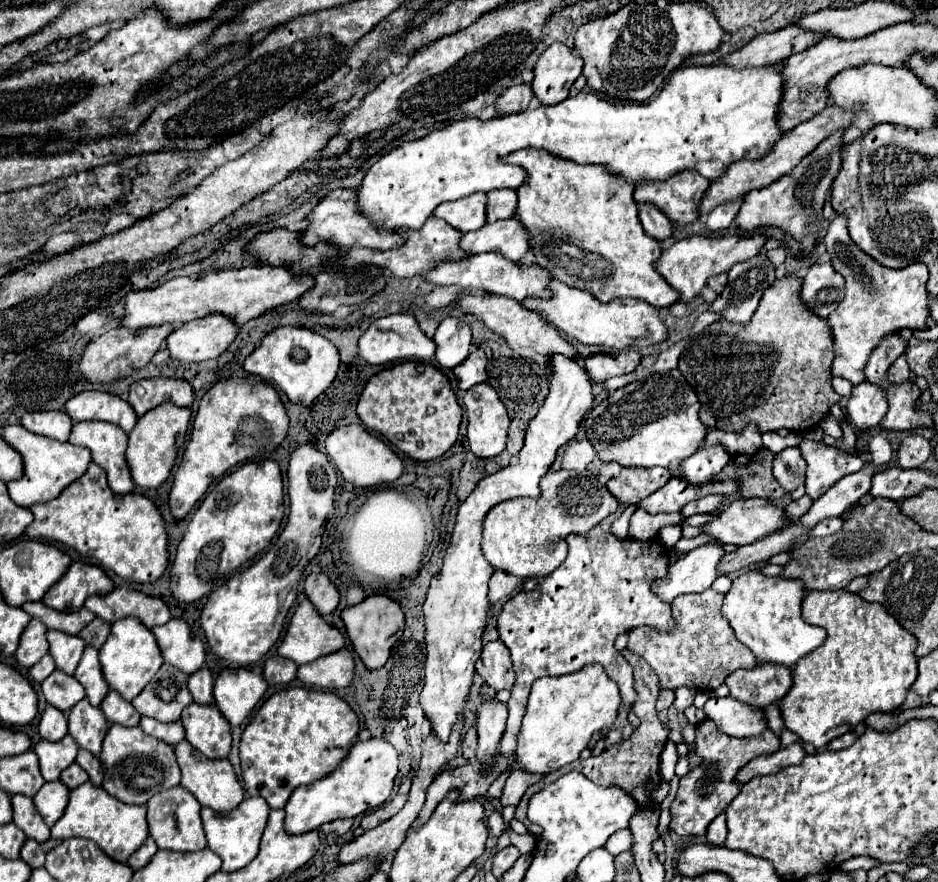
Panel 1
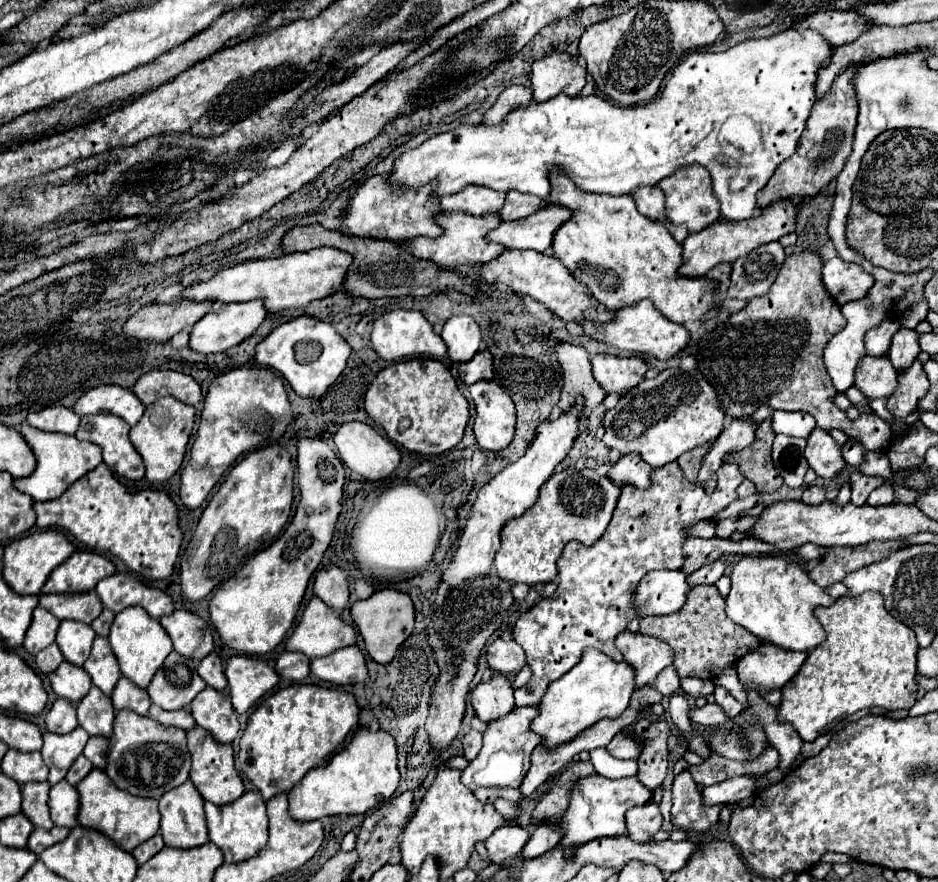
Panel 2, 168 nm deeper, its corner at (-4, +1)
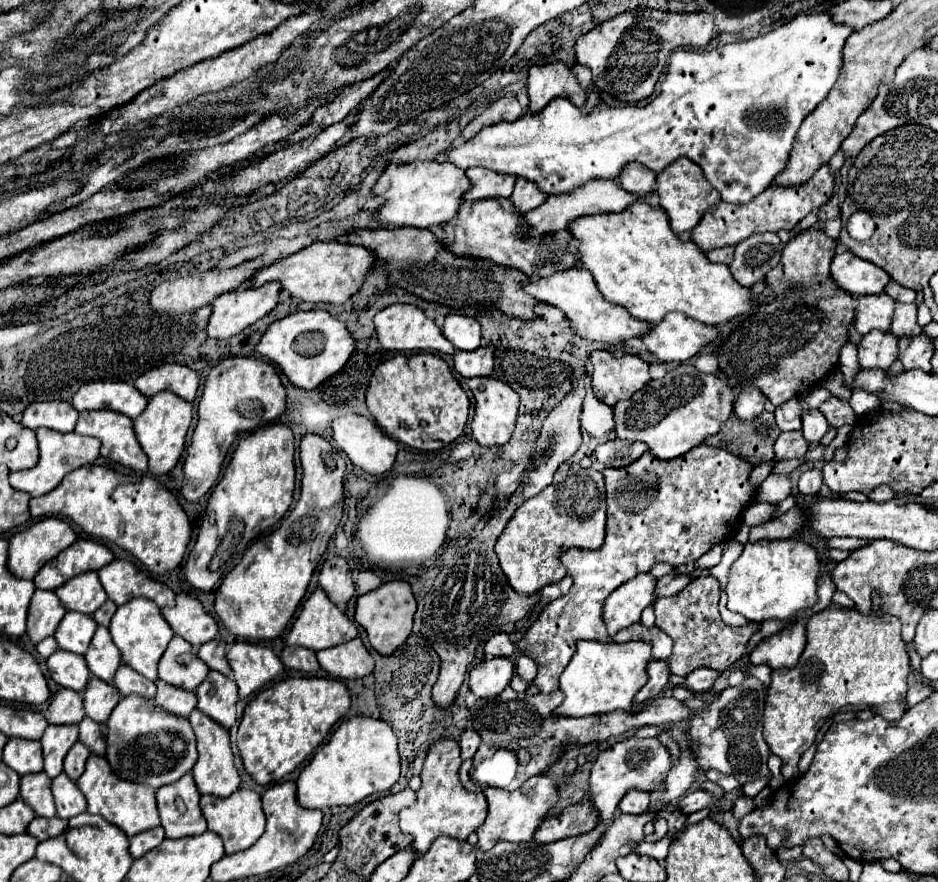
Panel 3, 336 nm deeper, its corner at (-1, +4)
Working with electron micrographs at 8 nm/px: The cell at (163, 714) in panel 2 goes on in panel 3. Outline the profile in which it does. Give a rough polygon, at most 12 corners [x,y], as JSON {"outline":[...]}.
{"outline":[[157,681],[155,705],[189,717],[195,693]]}

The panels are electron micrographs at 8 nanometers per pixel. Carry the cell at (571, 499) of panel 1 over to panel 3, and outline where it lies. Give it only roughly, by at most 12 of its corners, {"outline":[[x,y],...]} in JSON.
{"outline":[[557,471],[513,513],[495,553],[531,595],[565,549],[603,545],[601,471]]}

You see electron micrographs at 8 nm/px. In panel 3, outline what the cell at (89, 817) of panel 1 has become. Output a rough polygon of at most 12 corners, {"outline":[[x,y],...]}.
{"outline":[[91,755],[77,781],[87,811],[127,837],[159,827],[155,789]]}

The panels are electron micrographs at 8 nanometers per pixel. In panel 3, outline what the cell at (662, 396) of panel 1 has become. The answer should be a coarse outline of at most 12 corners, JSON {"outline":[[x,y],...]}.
{"outline":[[691,363],[613,407],[661,461],[715,435],[733,389]]}

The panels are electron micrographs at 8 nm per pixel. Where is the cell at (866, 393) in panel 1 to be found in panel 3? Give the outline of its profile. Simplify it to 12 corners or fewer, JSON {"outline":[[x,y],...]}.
{"outline":[[871,331],[859,343],[859,367],[887,371],[897,337]]}

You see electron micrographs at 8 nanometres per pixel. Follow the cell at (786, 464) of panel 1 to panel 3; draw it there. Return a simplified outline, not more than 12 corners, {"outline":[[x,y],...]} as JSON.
{"outline":[[801,431],[781,433],[777,461],[801,459],[807,445]]}

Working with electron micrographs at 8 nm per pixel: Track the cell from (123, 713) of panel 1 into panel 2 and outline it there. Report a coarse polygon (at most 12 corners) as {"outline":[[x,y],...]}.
{"outline":[[122,676],[112,692],[116,710],[146,714],[150,696]]}

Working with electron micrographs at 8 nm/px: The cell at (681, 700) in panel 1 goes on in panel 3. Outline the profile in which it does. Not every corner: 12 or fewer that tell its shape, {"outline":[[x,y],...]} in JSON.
{"outline":[[705,667],[685,677],[693,693],[707,691],[719,671]]}

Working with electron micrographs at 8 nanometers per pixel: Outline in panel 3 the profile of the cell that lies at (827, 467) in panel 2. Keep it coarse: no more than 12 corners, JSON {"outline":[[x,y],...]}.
{"outline":[[821,411],[803,413],[803,437],[819,445],[829,431]]}

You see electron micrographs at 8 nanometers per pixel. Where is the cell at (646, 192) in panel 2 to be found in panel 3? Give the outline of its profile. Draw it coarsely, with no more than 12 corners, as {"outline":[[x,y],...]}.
{"outline":[[627,165],[619,175],[625,191],[647,197],[655,173],[645,165]]}

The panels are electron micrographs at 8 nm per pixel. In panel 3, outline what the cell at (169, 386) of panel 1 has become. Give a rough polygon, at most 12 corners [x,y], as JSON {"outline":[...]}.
{"outline":[[169,363],[137,377],[145,397],[171,391],[193,401],[199,375],[185,365]]}

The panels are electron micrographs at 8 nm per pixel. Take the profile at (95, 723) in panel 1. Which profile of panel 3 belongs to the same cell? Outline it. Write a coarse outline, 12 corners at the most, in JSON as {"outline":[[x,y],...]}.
{"outline":[[93,677],[83,693],[85,715],[105,723],[121,693]]}

